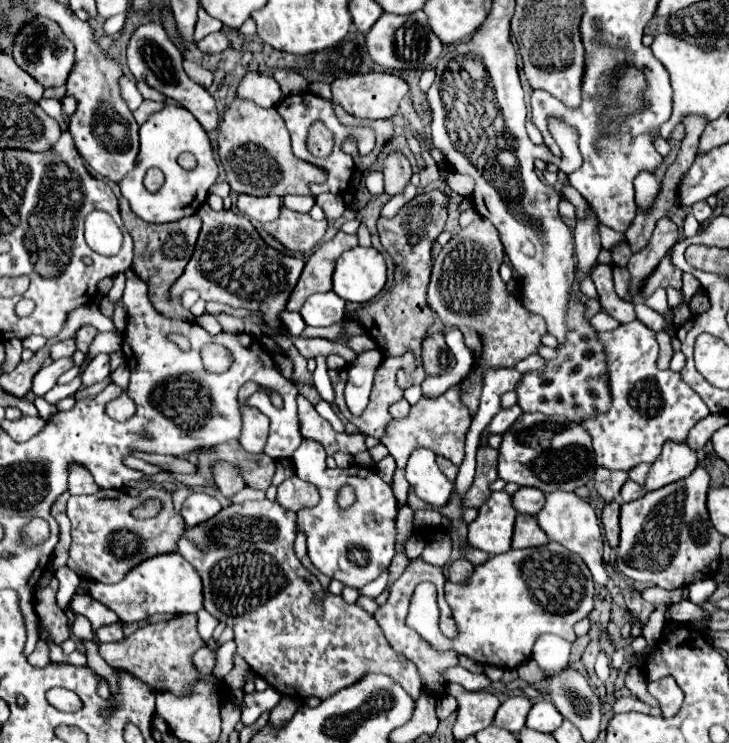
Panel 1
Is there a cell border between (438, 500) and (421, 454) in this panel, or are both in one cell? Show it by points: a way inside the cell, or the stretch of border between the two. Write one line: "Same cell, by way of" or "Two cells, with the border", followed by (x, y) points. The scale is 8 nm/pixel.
Same cell, by way of (421, 477)

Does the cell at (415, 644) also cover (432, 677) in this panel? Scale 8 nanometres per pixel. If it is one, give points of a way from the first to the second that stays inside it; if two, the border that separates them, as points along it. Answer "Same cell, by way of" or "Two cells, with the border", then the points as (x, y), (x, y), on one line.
Same cell, by way of (419, 661)

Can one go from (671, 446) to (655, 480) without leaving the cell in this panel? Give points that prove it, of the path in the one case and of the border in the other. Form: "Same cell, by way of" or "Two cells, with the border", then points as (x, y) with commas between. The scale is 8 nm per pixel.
Same cell, by way of (667, 450)

